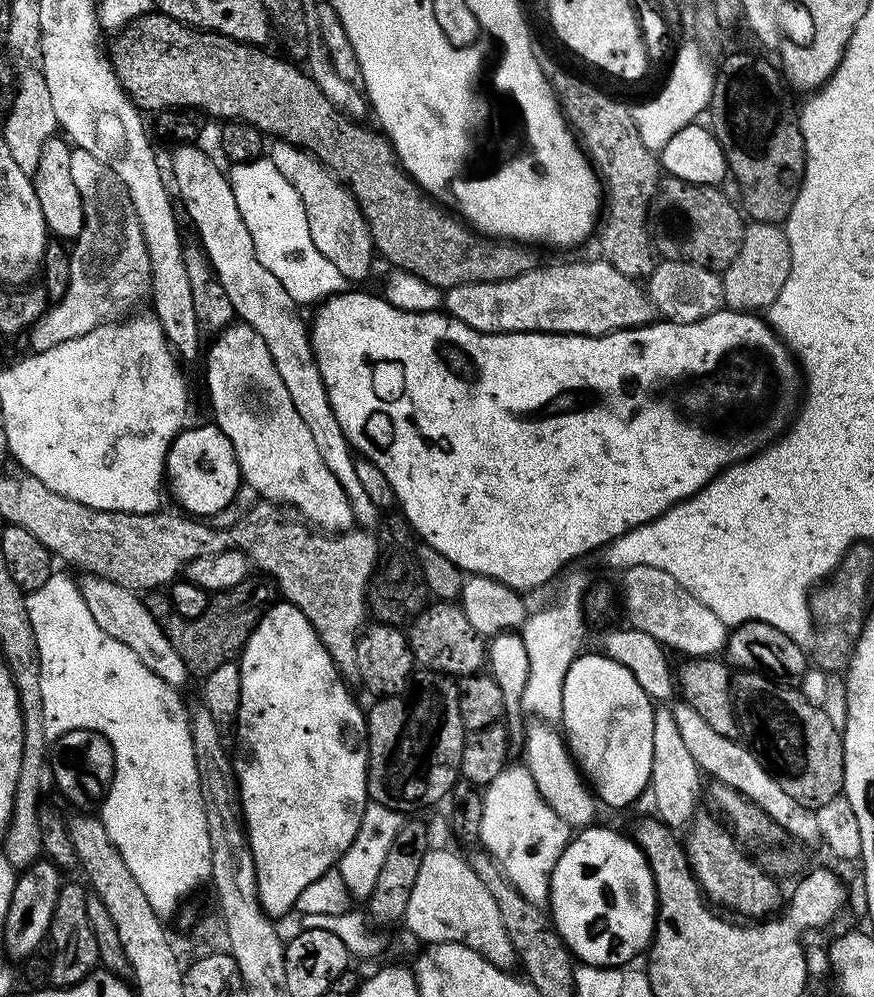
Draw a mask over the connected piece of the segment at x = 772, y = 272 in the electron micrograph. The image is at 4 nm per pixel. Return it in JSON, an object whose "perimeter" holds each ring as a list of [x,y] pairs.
{"perimeter":[[[749,223],[744,229],[742,246],[734,254],[734,262],[723,269],[722,290],[725,305],[733,312],[759,313],[768,309],[782,294],[790,274],[790,242],[783,227],[778,224]]]}

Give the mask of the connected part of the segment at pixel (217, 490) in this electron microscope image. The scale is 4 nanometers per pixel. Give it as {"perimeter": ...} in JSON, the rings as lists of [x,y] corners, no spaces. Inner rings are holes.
{"perimeter":[[[190,428],[182,436],[184,456],[169,455],[164,463],[166,488],[167,491],[172,491],[173,498],[181,504],[179,507],[187,515],[193,518],[210,518],[218,514],[218,510],[222,510],[222,506],[226,506],[230,498],[234,498],[242,482],[240,467],[230,438],[226,438],[220,428]]]}

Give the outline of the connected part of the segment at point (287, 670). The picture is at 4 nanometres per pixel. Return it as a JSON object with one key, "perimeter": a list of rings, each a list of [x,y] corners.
{"perimeter":[[[287,602],[273,603],[272,607],[261,616],[256,629],[238,657],[240,673],[242,674],[242,702],[236,715],[234,733],[240,741],[234,748],[234,763],[236,777],[240,783],[240,811],[244,822],[244,830],[248,833],[248,845],[254,854],[256,881],[258,882],[258,898],[265,912],[273,918],[284,916],[295,909],[298,894],[314,882],[314,878],[322,878],[322,874],[333,871],[343,858],[344,852],[354,842],[358,834],[359,823],[362,822],[363,810],[370,803],[368,795],[368,722],[365,709],[356,705],[354,697],[348,693],[345,677],[340,675],[336,663],[322,646],[320,635],[310,626],[306,614]]]}

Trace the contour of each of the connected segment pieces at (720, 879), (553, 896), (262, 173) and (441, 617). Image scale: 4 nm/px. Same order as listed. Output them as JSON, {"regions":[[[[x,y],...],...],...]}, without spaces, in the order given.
{"regions":[[[[693,815],[687,825],[686,851],[688,865],[692,867],[692,872],[700,884],[701,890],[704,891],[705,897],[721,909],[729,908],[732,912],[741,912],[744,915],[741,917],[744,918],[771,917],[781,907],[780,888],[776,885],[779,883],[769,876],[759,863],[741,847],[737,837],[723,823],[720,825],[715,820],[715,818],[717,819],[715,815],[712,815],[713,817],[700,815]]],[[[588,826],[583,830],[577,831],[571,837],[565,849],[562,850],[561,857],[558,858],[557,865],[554,866],[552,877],[549,882],[548,905],[550,909],[550,919],[556,932],[564,939],[564,944],[569,952],[577,961],[585,965],[591,965],[594,969],[620,968],[633,963],[636,955],[643,953],[651,945],[652,934],[656,930],[656,887],[650,866],[644,857],[644,851],[637,846],[635,839],[623,836],[620,832],[615,832],[612,828],[596,828],[597,826]]],[[[263,156],[250,163],[235,164],[229,169],[228,177],[235,201],[238,202],[238,210],[254,238],[258,262],[262,262],[262,266],[266,266],[270,274],[274,274],[274,278],[286,286],[290,298],[294,298],[301,306],[316,306],[329,296],[345,291],[346,281],[342,270],[338,270],[330,258],[322,258],[318,246],[314,246],[302,198],[279,173],[271,157]]],[[[437,600],[429,603],[409,625],[408,637],[415,663],[427,671],[459,678],[477,675],[485,667],[487,641],[478,634],[457,603]]]]}

